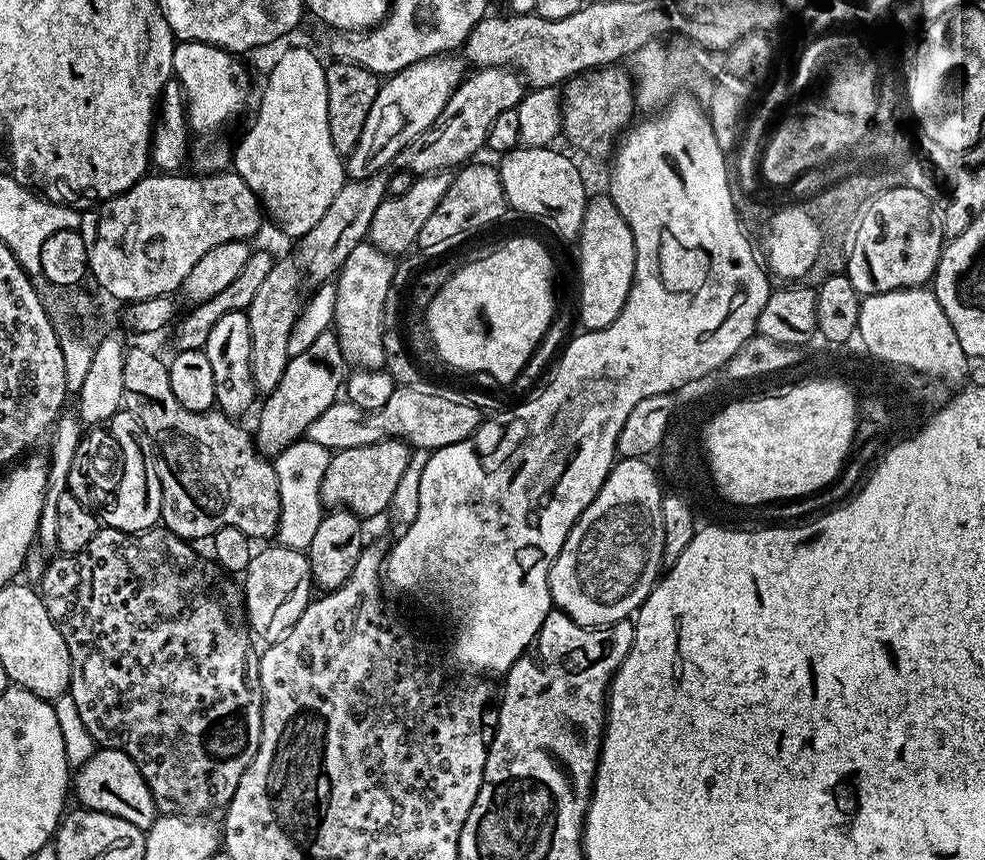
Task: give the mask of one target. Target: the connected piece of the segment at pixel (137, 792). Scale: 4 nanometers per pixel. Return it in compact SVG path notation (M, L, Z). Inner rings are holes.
M97 747L87 762L75 769L74 796L75 792L81 800L79 803L91 812L105 812L126 818L126 822L145 830L155 822L158 815L150 786L146 786L146 778L142 778L135 762L117 748Z

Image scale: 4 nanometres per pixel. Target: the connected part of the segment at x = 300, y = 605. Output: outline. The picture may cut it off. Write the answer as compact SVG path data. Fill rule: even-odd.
M273 543L273 548L264 548L253 551L250 558L250 566L242 574L242 612L248 615L247 627L253 637L261 636L264 642L280 640L292 627L298 618L302 618L302 610L311 604L314 599L314 585L312 582L312 571L308 561L307 551L299 548L285 548L283 544Z

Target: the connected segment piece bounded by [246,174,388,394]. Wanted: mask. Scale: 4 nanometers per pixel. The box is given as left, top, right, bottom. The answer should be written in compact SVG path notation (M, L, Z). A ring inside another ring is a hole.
M377 174L367 176L361 180L348 180L338 194L335 195L334 200L326 209L326 214L323 214L318 224L298 240L295 245L297 246L296 253L293 256L286 257L285 260L277 259L273 263L270 274L266 274L266 279L262 281L258 294L254 294L254 302L250 302L250 306L246 310L246 315L250 322L250 370L252 371L252 380L256 384L257 393L267 394L272 392L274 386L278 386L278 382L282 382L282 374L286 370L290 359L288 355L290 350L290 330L294 330L294 322L300 317L302 311L300 291L304 288L304 279L309 276L312 282L331 281L346 262L350 250L354 250L354 246L365 243L370 230L370 222L374 222L374 210L378 210L378 206L387 196L387 175Z

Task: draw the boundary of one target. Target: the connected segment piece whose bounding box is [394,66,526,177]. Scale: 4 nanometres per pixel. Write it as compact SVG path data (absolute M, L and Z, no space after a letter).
M507 66L476 68L473 73L473 76L471 73L461 80L454 94L450 94L442 114L434 118L431 126L422 130L422 134L418 134L418 138L414 138L414 142L406 145L396 156L394 164L397 169L407 169L413 177L418 177L426 176L430 172L452 170L471 161L475 157L472 155L487 145L494 118L498 118L502 110L510 110L520 105L526 84L517 69Z

